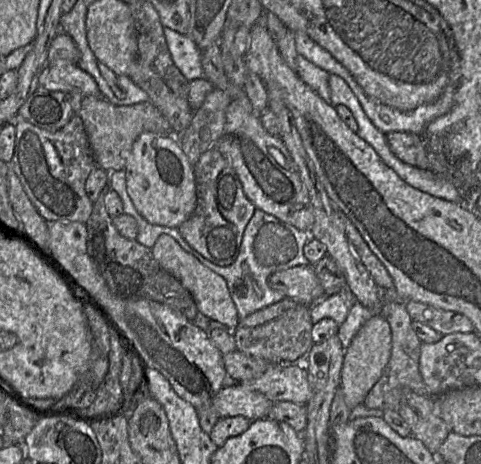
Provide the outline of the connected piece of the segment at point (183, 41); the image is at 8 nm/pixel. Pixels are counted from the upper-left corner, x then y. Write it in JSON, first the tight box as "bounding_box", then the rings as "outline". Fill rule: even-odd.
{"bounding_box":[163,27,204,80],"outline":[[[163,27],[163,33],[172,61],[188,80],[204,78],[202,51],[188,34]]]}

